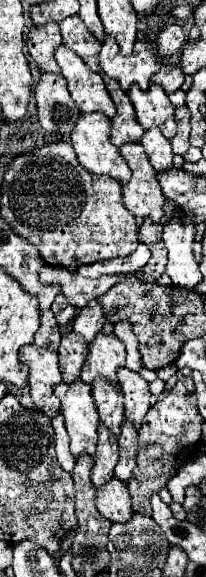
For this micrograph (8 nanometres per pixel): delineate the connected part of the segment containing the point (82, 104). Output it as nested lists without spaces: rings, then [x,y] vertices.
[[[59,47],[55,51],[55,59],[61,67],[63,77],[69,83],[69,93],[77,103],[81,113],[95,113],[101,111],[109,119],[115,117],[115,103],[109,97],[109,91],[103,83],[101,73],[93,73],[79,55],[69,51],[67,47]]]

